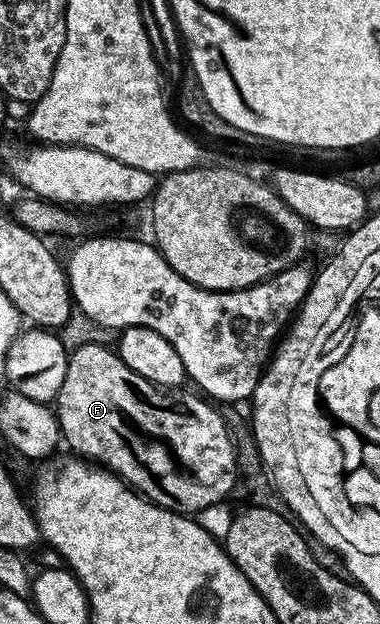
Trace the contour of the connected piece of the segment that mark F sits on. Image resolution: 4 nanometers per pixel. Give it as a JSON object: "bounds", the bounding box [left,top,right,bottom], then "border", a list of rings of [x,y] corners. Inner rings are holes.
{"bounds":[54,345,238,515],"border":[[[86,345],[69,352],[66,379],[62,379],[54,412],[60,421],[63,440],[72,448],[69,450],[73,454],[111,469],[136,492],[164,509],[196,515],[212,504],[223,502],[228,497],[227,493],[235,487],[236,477],[238,481],[236,446],[229,426],[226,421],[224,425],[215,404],[195,392],[180,392],[184,391],[161,389],[159,385],[150,383],[150,379],[142,379],[142,375],[130,371],[115,348]]]}

